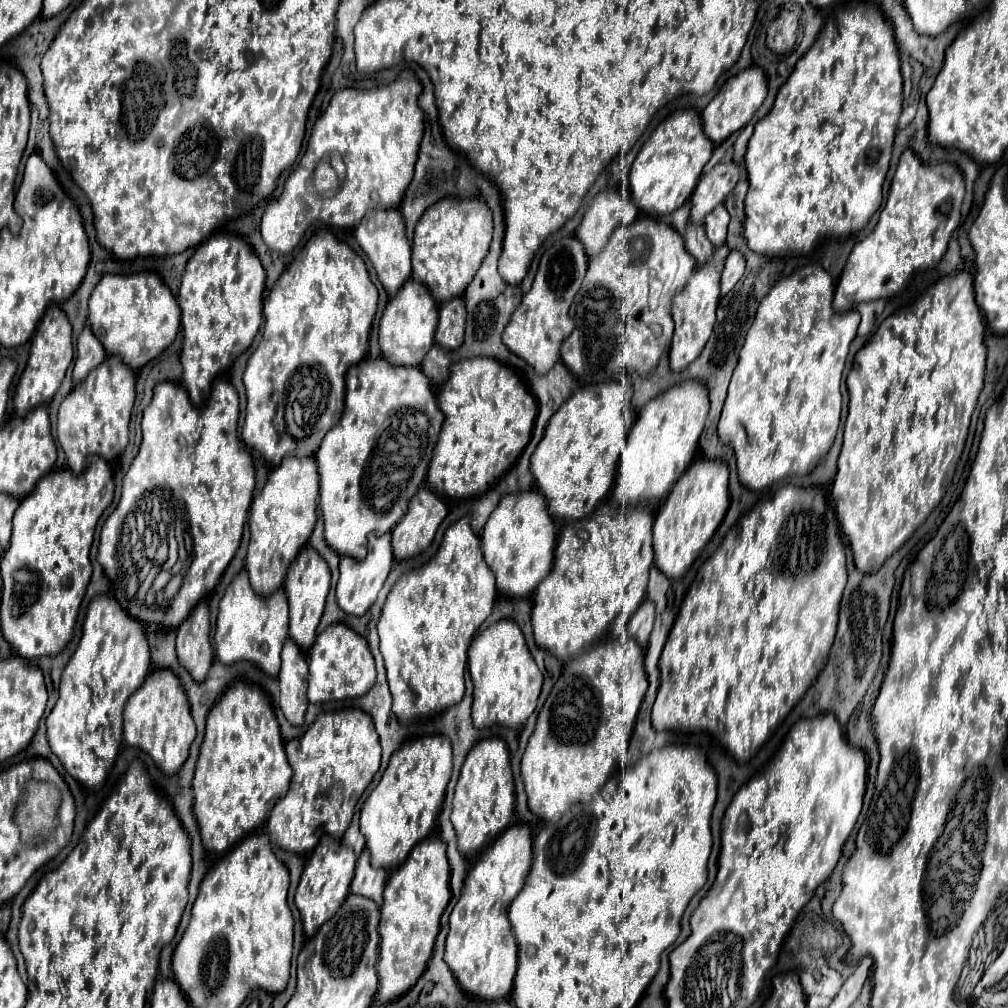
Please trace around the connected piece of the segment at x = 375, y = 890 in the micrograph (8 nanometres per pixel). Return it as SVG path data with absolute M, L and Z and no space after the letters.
M368 849L362 851L362 855L356 861L356 875L352 879L350 891L356 895L366 895L368 899L376 901L378 905L382 905L382 891L388 879L388 871L386 869L374 869L370 865L370 853Z

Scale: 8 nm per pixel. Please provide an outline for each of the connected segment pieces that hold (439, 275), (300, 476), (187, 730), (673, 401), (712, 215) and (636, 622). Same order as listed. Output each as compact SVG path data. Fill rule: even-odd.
M444 197L442 201L430 205L414 231L412 279L424 281L438 303L462 295L488 255L492 233L492 211L482 197Z
M288 457L276 467L262 493L254 497L250 505L250 547L248 547L248 575L256 593L268 595L282 587L286 569L294 561L296 553L308 543L316 525L318 509L318 465L314 457Z
M170 669L152 671L124 709L124 743L146 751L156 765L166 773L174 775L188 757L190 743L196 737L196 727L190 715L190 701L184 693L180 679Z
M682 381L666 389L652 401L648 401L636 417L636 425L628 435L628 441L620 455L618 479L614 497L622 505L636 505L650 501L658 505L668 495L668 489L680 479L680 475L692 463L698 437L704 429L708 415L708 389L702 381Z
M718 205L716 209L712 209L706 219L704 219L704 229L708 239L712 241L712 245L722 245L726 241L726 227L728 227L728 213L724 209L724 205Z
M644 599L640 609L636 609L636 613L628 621L628 637L636 639L636 643L642 647L648 645L648 637L654 627L654 615L656 615L654 603Z

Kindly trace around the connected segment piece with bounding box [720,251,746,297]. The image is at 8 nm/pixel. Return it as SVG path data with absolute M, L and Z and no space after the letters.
M730 251L728 259L726 259L726 265L724 265L724 271L722 271L722 283L720 283L720 295L724 297L738 281L740 277L744 275L744 257L742 253L738 251Z

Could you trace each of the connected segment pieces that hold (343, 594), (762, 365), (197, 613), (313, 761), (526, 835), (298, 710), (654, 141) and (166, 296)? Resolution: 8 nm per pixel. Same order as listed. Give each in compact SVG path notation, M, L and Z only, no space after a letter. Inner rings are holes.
M384 533L380 537L372 535L368 537L368 555L366 559L358 561L358 559L352 559L352 557L342 557L340 559L340 579L338 579L338 585L336 585L336 601L340 605L342 611L346 611L348 615L354 615L354 617L360 617L364 615L372 603L376 601L388 573L390 573L390 567L394 563L394 553L392 553L392 537L390 533Z
M820 264L803 266L792 275L776 281L768 297L764 297L760 303L752 329L748 329L748 337L728 387L718 433L720 439L732 445L736 453L740 483L752 491L772 487L788 475L808 473L820 459L824 459L834 441L842 405L840 379L848 347L860 323L860 315L854 309L836 313L832 307L832 297L832 275Z
M200 601L188 619L176 629L176 651L180 663L192 673L192 677L204 681L208 665L212 665L210 611L204 601Z
M366 711L320 713L302 737L286 741L288 763L294 771L288 793L268 817L272 843L298 855L310 853L322 835L342 839L354 817L354 807L372 783L380 765L380 743L374 719Z
M512 825L482 851L476 865L464 879L460 901L450 913L444 961L466 993L490 1001L508 997L518 965L518 945L508 921L508 909L522 891L530 865L532 831L528 825Z
M286 639L282 649L282 669L280 681L280 707L292 725L304 723L304 711L308 705L308 661L304 651L290 639Z
M684 109L670 115L642 145L630 169L632 201L650 215L672 213L692 195L702 175L702 167L712 155L712 149L714 145L704 135L704 123L696 109Z
M158 273L104 275L92 291L88 325L102 341L106 353L120 355L130 369L138 371L174 341L180 329L180 307Z

